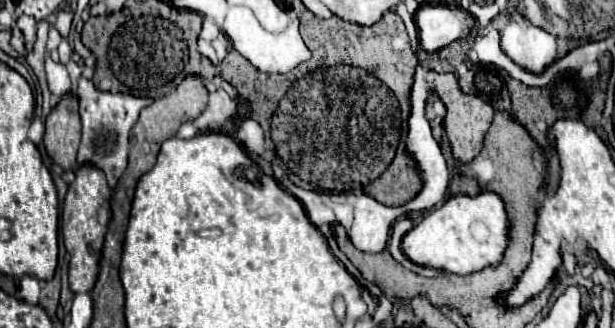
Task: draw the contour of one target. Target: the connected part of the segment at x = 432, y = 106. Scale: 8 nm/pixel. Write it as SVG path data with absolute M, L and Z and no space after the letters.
M431 95L429 101L427 101L427 119L429 119L433 125L441 125L441 119L443 119L443 117L437 117L437 111L443 111L443 103L437 101L435 95Z

